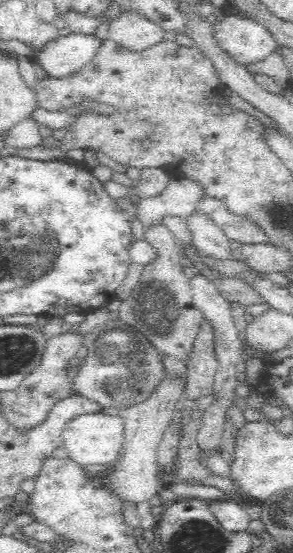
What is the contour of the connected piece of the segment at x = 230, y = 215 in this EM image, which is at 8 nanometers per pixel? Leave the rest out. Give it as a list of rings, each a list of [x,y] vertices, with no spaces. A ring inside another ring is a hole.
[[[206,196],[199,204],[197,209],[205,211],[218,227],[233,242],[263,244],[271,243],[271,237],[266,233],[263,225],[252,219],[247,213],[240,215],[234,213],[229,207],[220,200]]]

